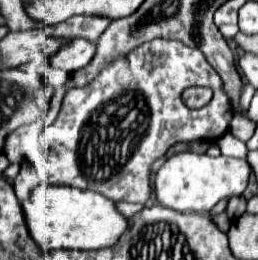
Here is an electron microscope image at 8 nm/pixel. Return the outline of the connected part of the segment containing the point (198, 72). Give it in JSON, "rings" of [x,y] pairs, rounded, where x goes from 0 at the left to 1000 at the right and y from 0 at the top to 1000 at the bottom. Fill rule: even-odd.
{"rings":[[[601,146],[531,177],[477,223],[446,223],[384,269],[376,300],[322,338],[275,338],[252,354],[236,431],[198,485],[174,485],[167,454],[143,477],[89,481],[74,492],[105,500],[81,531],[97,569],[97,615],[81,627],[128,638],[151,712],[171,704],[194,715],[291,715],[291,723],[345,723],[384,738],[438,777],[547,777],[562,785],[593,746],[585,708],[585,638],[609,608],[640,600],[647,577],[686,546],[833,546],[880,500],[903,454],[895,392],[864,346],[864,308],[849,285],[810,254],[787,200],[764,185],[733,185],[694,154],[632,154]],[[725,331],[802,331],[826,346],[826,377],[802,408],[771,423],[740,423],[709,400],[702,354]]]}

